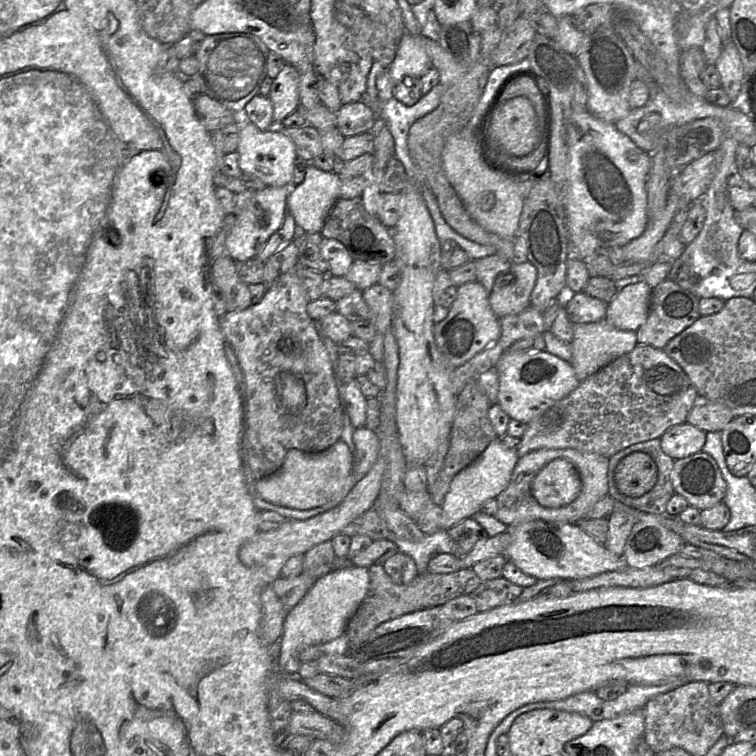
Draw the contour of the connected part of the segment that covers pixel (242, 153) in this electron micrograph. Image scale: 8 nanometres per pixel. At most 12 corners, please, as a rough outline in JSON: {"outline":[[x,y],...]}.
{"outline":[[240,124],[239,168],[266,186],[292,183],[297,157],[280,127]]}

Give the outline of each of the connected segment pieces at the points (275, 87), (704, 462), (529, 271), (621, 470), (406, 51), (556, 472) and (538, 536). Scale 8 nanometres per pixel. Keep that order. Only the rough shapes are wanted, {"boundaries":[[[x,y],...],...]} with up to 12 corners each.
{"boundaries":[[[285,63],[269,95],[274,124],[299,104],[299,73]],[[704,451],[674,461],[674,493],[699,511],[727,485]],[[513,264],[489,295],[498,318],[531,305],[537,270]],[[647,453],[618,463],[618,490],[638,498],[655,486],[658,469]],[[402,35],[386,68],[395,84],[432,67],[426,39]],[[564,458],[547,463],[531,483],[545,508],[579,496],[576,467]],[[577,524],[510,527],[504,556],[537,580],[627,567]]]}

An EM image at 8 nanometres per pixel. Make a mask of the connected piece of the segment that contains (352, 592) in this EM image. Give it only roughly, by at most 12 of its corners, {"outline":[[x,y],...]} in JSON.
{"outline":[[351,563],[316,580],[287,614],[276,669],[344,634],[368,592]]}

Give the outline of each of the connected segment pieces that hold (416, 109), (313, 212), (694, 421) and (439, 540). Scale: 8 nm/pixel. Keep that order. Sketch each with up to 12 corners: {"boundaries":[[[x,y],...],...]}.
{"boundaries":[[[438,83],[412,106],[392,97],[380,118],[394,139],[395,157],[407,176],[407,145],[415,121],[439,105]],[[308,163],[287,212],[300,231],[321,233],[340,180]],[[698,397],[686,422],[721,432],[736,416],[726,406]],[[448,531],[425,534],[410,542],[389,532],[387,540],[410,556],[418,574],[439,553],[457,555]]]}

